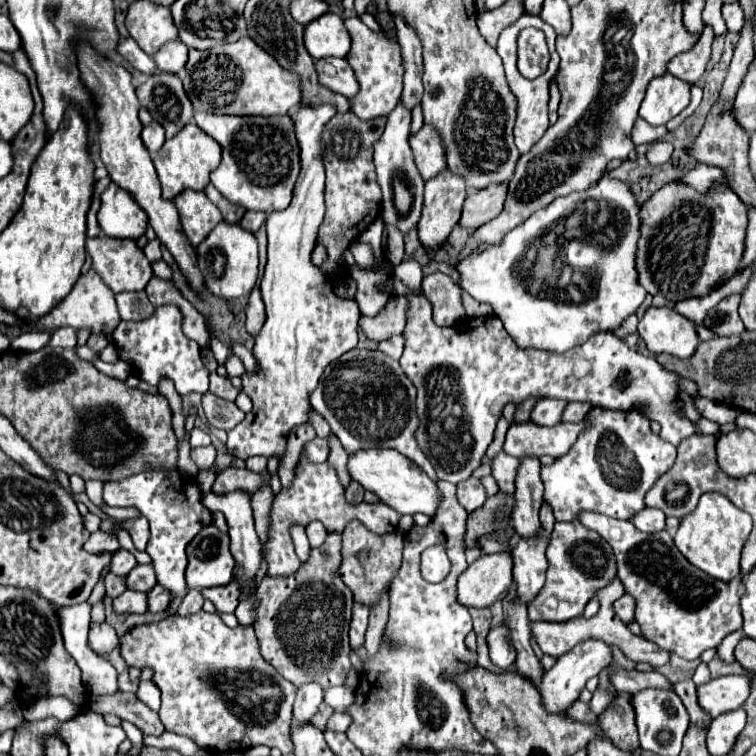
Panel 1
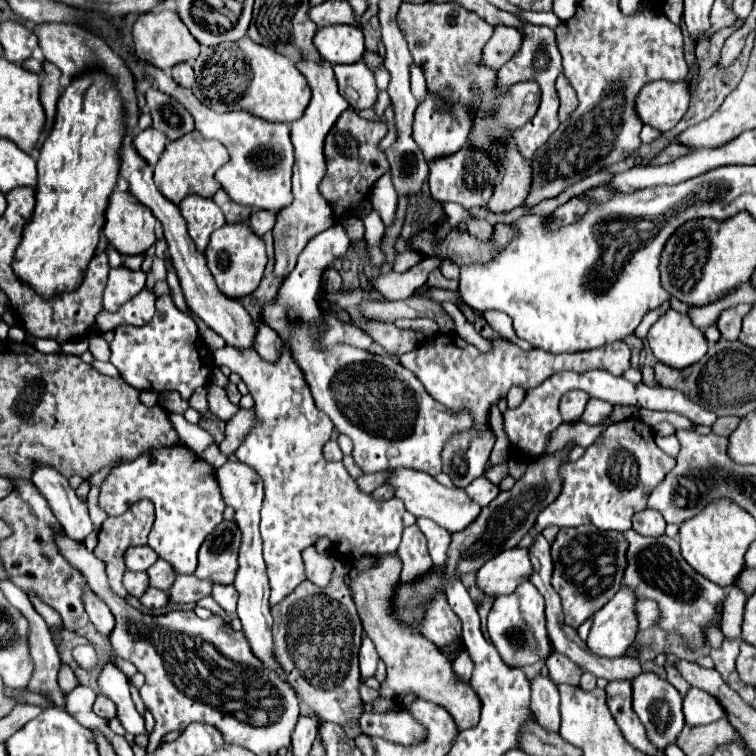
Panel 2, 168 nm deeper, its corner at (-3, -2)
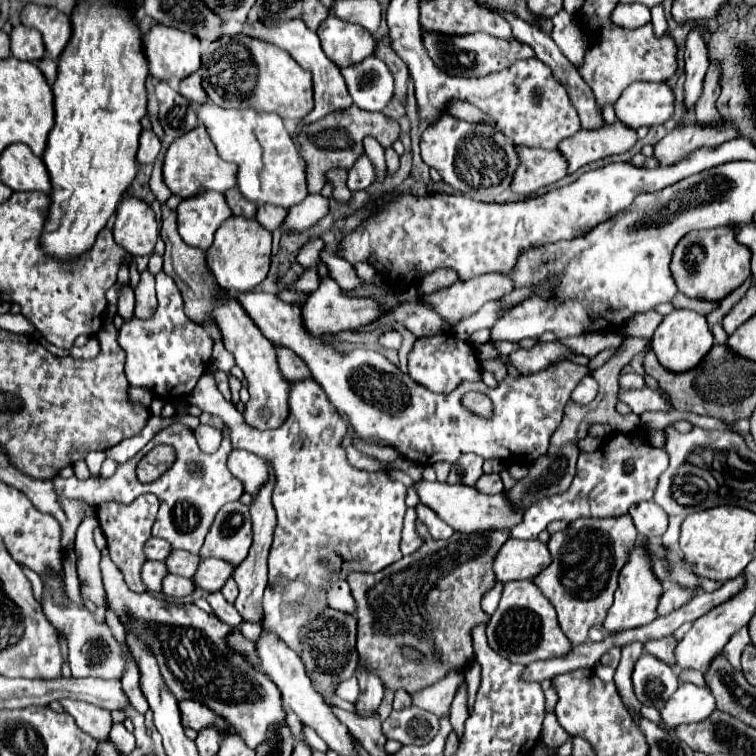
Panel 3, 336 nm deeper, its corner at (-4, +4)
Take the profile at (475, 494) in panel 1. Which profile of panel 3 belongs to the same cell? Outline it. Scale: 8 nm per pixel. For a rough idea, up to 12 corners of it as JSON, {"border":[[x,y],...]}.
{"border":[[482,474],[474,486],[482,494],[504,490],[498,474]]}

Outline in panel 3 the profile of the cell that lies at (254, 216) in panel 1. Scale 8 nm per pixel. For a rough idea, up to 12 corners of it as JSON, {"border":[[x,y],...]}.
{"border":[[272,204],[258,206],[256,220],[266,230],[276,230],[288,210]]}

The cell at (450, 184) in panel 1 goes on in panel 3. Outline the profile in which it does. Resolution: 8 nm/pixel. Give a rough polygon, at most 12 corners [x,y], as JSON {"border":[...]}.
{"border":[[442,116],[422,160],[456,192],[492,202],[518,166],[494,124]]}

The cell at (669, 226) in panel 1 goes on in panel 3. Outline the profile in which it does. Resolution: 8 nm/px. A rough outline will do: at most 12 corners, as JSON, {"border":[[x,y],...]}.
{"border":[[732,226],[692,230],[670,270],[688,298],[720,302],[750,276]]}

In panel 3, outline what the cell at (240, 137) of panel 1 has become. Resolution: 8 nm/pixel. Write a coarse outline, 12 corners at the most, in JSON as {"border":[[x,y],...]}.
{"border":[[196,106],[236,184],[256,204],[308,194],[278,114]]}

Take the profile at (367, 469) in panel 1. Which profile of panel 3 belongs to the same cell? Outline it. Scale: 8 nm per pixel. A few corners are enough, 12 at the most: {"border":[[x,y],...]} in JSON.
{"border":[[446,482],[414,484],[456,532],[512,528],[506,496]]}

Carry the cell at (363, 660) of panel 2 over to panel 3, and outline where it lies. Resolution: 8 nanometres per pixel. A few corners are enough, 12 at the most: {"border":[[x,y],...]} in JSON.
{"border":[[358,666],[356,678],[360,716],[372,716],[380,706],[382,680],[368,666]]}

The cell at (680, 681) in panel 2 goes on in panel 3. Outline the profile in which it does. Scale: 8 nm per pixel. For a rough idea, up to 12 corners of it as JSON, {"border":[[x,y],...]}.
{"border":[[674,638],[650,640],[644,650],[668,666],[674,664]]}

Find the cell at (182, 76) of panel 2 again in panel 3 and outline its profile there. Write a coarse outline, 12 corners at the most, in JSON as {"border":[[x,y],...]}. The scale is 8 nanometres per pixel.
{"border":[[198,72],[182,78],[178,92],[200,104],[206,100]]}

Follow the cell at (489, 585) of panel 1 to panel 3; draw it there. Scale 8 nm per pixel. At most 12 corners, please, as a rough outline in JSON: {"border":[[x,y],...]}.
{"border":[[510,538],[494,558],[502,584],[538,576],[550,562],[540,540]]}

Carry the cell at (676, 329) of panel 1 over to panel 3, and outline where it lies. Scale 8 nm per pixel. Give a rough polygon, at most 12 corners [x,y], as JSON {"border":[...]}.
{"border":[[694,310],[664,316],[650,342],[658,362],[686,372],[714,336]]}

